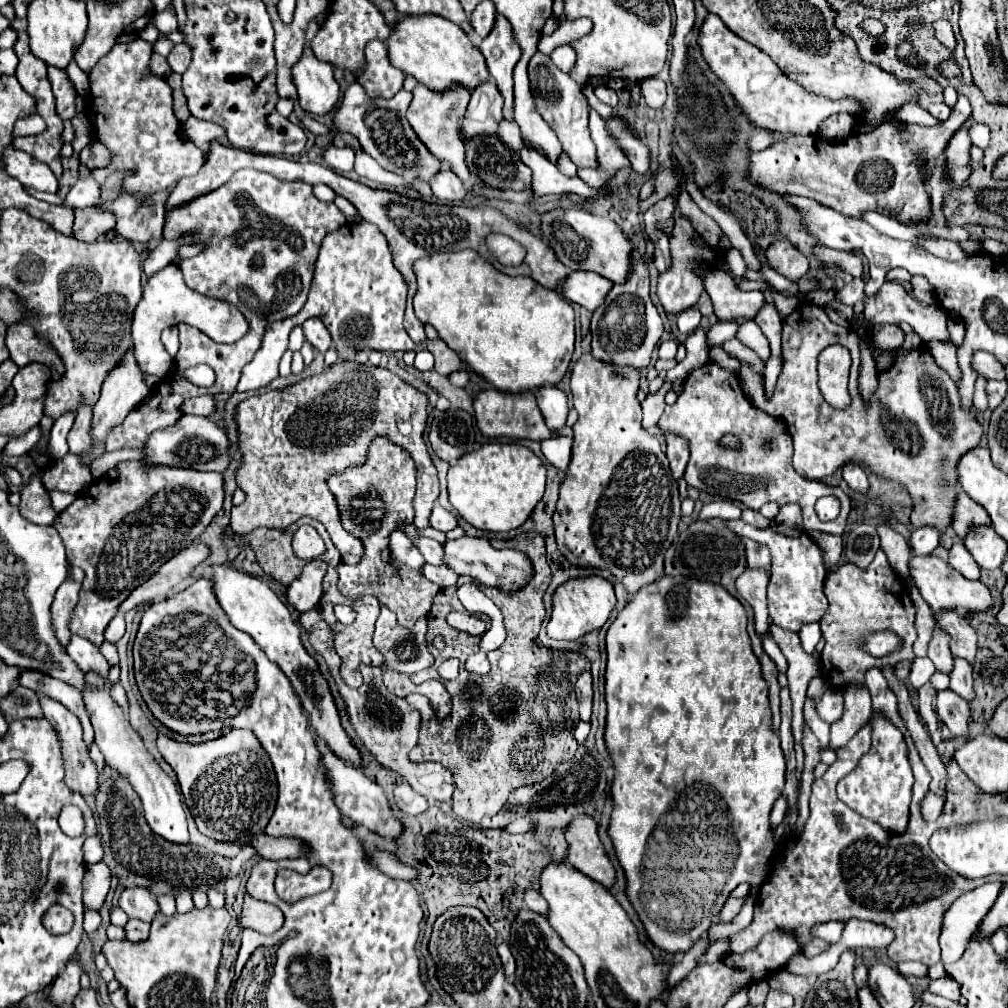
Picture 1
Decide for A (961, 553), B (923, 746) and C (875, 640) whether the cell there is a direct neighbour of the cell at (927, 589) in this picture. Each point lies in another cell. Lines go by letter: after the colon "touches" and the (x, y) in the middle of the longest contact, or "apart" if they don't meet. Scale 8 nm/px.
A: touches (960, 572)
B: apart
C: apart

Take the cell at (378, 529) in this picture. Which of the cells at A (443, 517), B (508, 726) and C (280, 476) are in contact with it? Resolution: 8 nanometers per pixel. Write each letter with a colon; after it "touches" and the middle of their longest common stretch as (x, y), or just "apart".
A: apart
B: touches (432, 602)
C: touches (360, 465)

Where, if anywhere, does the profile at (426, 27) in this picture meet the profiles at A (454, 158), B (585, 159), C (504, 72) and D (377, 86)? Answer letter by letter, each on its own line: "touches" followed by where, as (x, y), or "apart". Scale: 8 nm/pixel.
A: touches (444, 91)
B: apart
C: touches (485, 62)
D: touches (391, 63)

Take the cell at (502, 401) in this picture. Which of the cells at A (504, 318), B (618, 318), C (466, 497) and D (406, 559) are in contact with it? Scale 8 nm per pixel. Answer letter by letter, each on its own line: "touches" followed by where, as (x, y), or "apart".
A: touches (502, 391)
B: apart
C: touches (502, 439)
D: apart

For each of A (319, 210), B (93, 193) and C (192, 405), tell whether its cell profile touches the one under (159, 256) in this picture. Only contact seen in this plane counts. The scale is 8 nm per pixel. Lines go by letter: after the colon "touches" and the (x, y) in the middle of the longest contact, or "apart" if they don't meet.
A: touches (179, 236)
B: apart
C: apart

